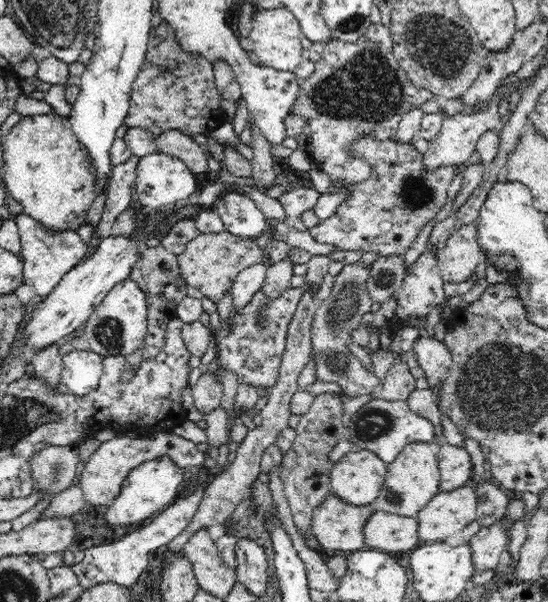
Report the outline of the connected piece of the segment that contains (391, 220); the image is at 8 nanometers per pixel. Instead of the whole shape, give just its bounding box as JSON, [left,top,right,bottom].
[309,136,458,256]

